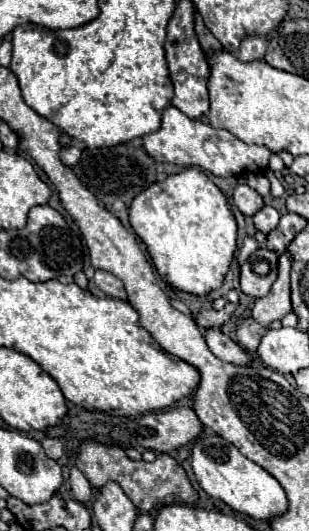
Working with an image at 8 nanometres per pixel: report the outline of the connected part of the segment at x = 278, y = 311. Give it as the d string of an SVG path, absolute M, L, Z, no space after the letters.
M283 253L279 257L279 277L273 283L269 295L257 299L255 305L253 305L251 315L263 327L269 327L273 321L281 321L291 311L291 299L289 299L289 269L291 269L289 253Z

